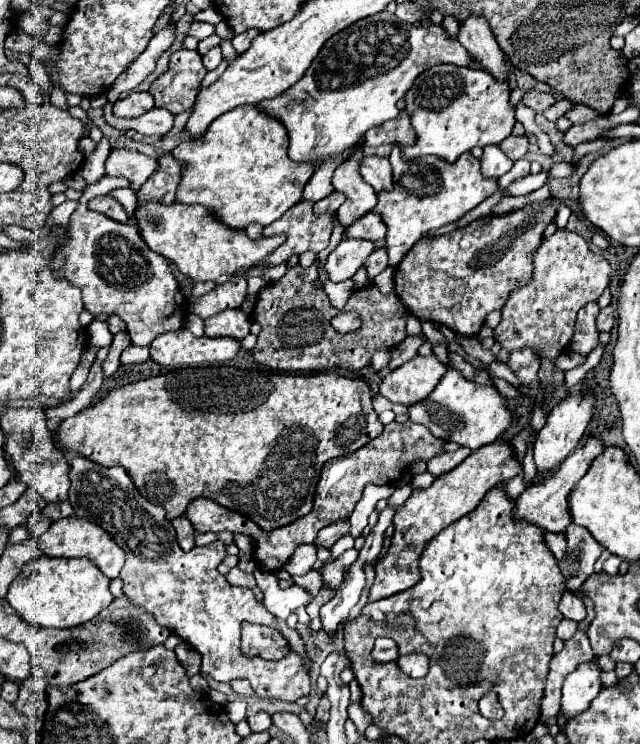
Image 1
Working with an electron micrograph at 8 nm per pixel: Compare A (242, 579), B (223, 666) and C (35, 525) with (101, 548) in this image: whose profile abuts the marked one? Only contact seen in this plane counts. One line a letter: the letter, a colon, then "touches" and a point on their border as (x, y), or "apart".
A: apart
B: touches (109, 534)
C: touches (45, 531)

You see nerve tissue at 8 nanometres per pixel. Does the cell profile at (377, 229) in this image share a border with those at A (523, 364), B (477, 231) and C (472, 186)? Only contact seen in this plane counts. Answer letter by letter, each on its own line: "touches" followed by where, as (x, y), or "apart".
A: apart
B: apart
C: touches (384, 225)

